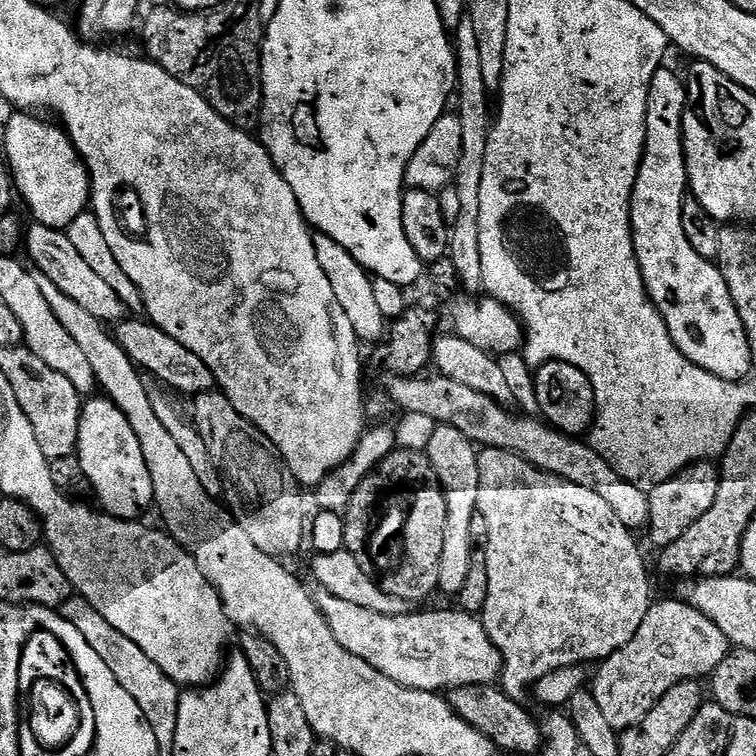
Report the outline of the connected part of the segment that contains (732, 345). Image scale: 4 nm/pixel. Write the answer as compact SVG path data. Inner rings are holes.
M660 67L654 74L654 82L650 82L650 94L646 102L644 157L640 163L636 189L632 192L632 241L644 285L652 299L652 307L659 310L660 317L666 322L674 346L678 346L680 353L694 362L694 366L723 380L744 382L752 372L754 353L748 341L746 326L742 324L742 318L734 306L734 298L730 296L730 286L726 286L726 278L719 267L698 254L694 246L690 246L682 228L683 204L690 192L684 157L684 114L688 110L688 85L681 73L679 76L668 67ZM684 332L696 332L696 336L684 336Z

